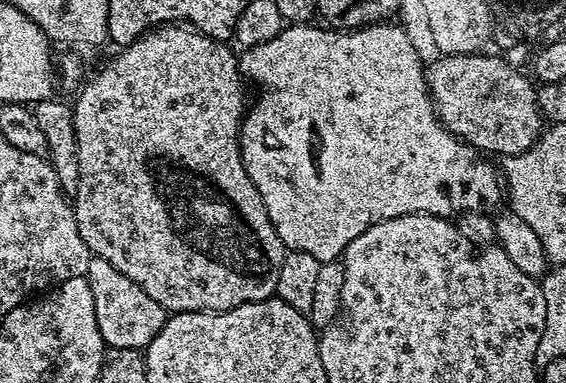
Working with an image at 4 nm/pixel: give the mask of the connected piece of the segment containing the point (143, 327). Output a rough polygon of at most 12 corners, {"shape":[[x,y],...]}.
{"shape":[[91,257],[100,336],[142,350],[168,311],[136,280]]}

